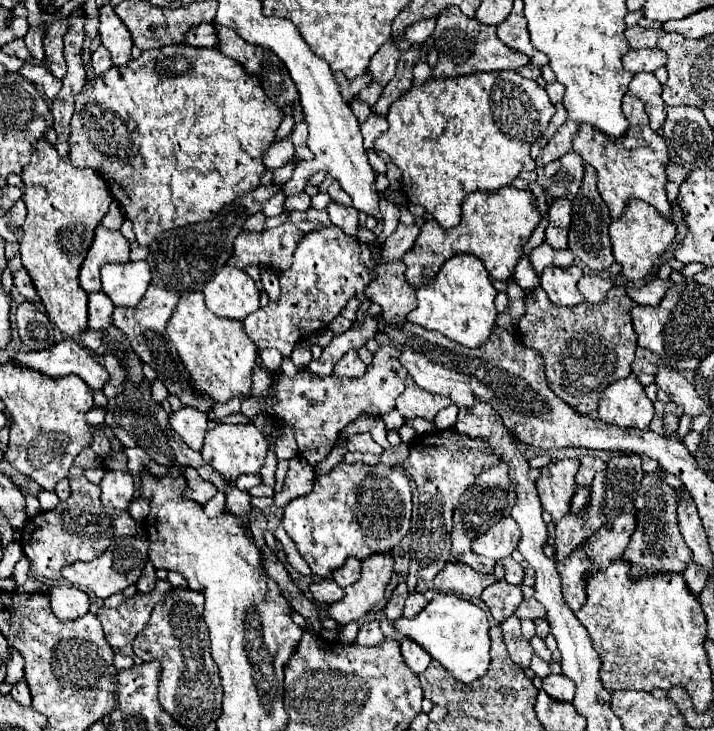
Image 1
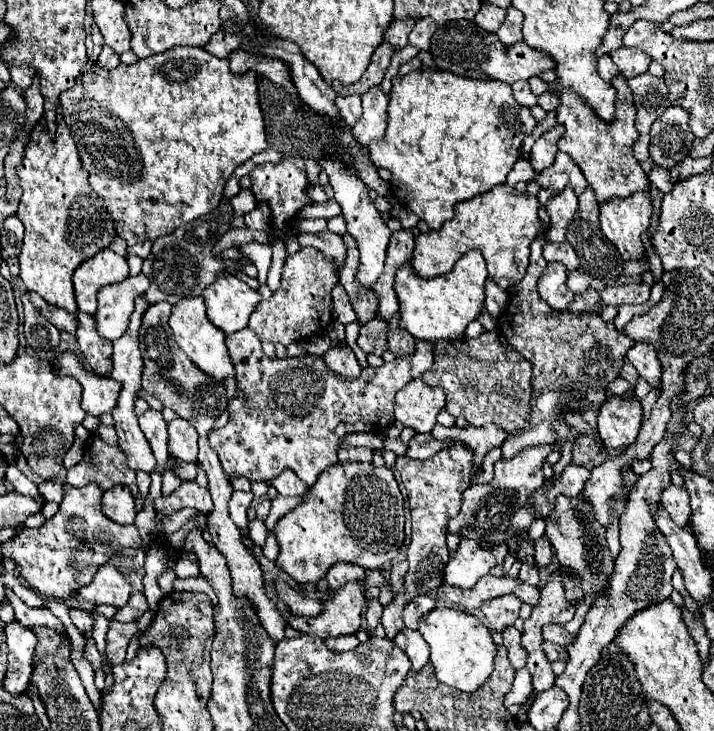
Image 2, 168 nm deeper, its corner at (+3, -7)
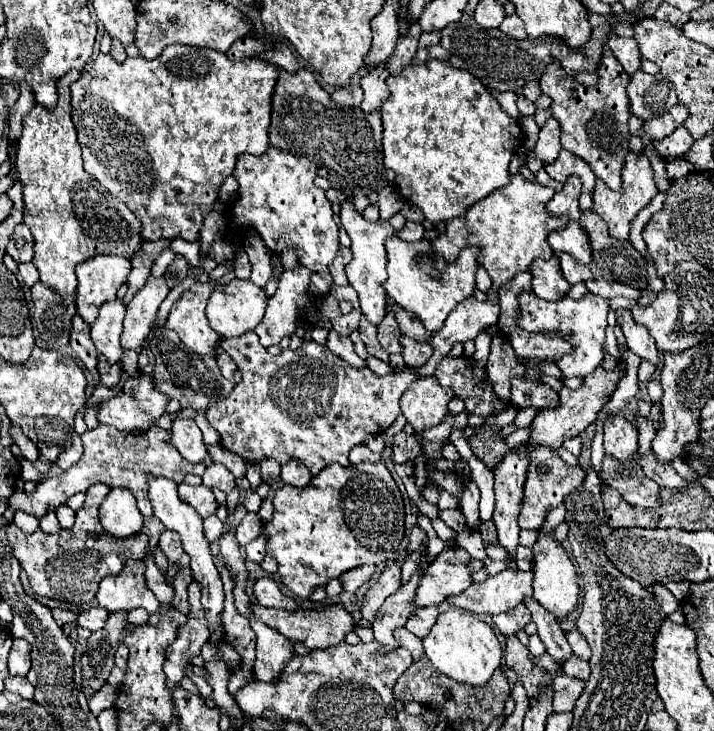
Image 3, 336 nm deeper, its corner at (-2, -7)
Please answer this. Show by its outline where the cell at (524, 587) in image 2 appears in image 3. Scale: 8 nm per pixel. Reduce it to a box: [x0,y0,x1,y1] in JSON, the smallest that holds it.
[525,599,573,667]

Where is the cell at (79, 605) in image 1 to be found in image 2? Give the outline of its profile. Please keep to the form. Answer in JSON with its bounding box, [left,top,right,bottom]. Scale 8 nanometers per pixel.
[70,607,94,633]

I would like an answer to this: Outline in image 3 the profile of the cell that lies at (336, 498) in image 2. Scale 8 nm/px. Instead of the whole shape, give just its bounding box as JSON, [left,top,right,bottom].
[261,461,405,599]

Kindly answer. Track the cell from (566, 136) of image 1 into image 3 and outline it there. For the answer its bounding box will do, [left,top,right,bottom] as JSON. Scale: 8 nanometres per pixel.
[531,117,561,165]

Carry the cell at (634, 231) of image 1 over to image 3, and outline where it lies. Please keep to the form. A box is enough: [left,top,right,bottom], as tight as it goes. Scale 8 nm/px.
[593,151,657,239]

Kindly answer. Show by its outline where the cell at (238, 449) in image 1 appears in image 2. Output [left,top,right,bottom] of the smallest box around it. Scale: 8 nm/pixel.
[208,329,432,487]

